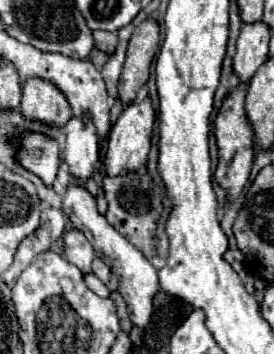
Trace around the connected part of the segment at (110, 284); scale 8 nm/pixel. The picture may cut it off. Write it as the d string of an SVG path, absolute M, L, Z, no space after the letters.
M94 259L94 263L92 263L92 271L94 271L94 275L110 289L110 291L118 291L118 279L114 277L114 273L110 271L110 267L102 261L102 259Z

